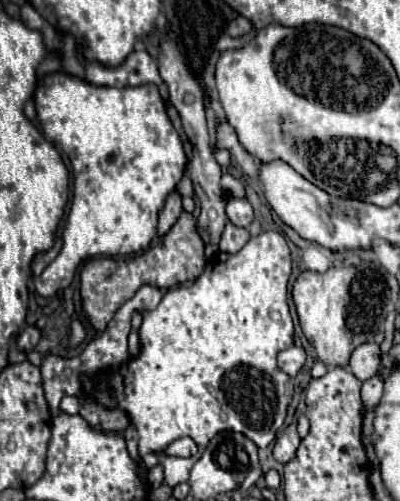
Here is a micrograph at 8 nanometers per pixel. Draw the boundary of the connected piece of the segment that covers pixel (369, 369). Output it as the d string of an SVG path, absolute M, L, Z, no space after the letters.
M374 342L360 344L352 352L348 366L358 380L368 380L368 378L376 376L378 368L380 368L380 348L378 348L378 344L374 344Z

